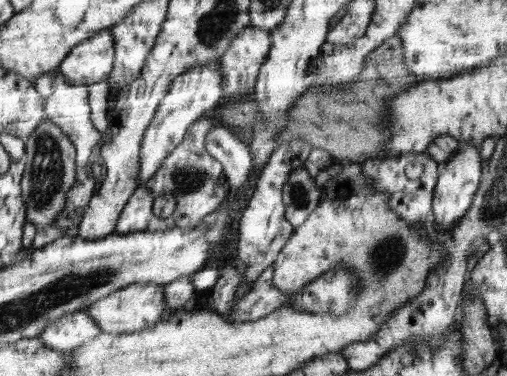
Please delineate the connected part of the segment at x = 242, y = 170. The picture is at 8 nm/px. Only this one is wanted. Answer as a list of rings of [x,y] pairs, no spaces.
[[[218,126],[206,135],[206,151],[223,165],[232,190],[248,185],[253,157],[232,126]]]

